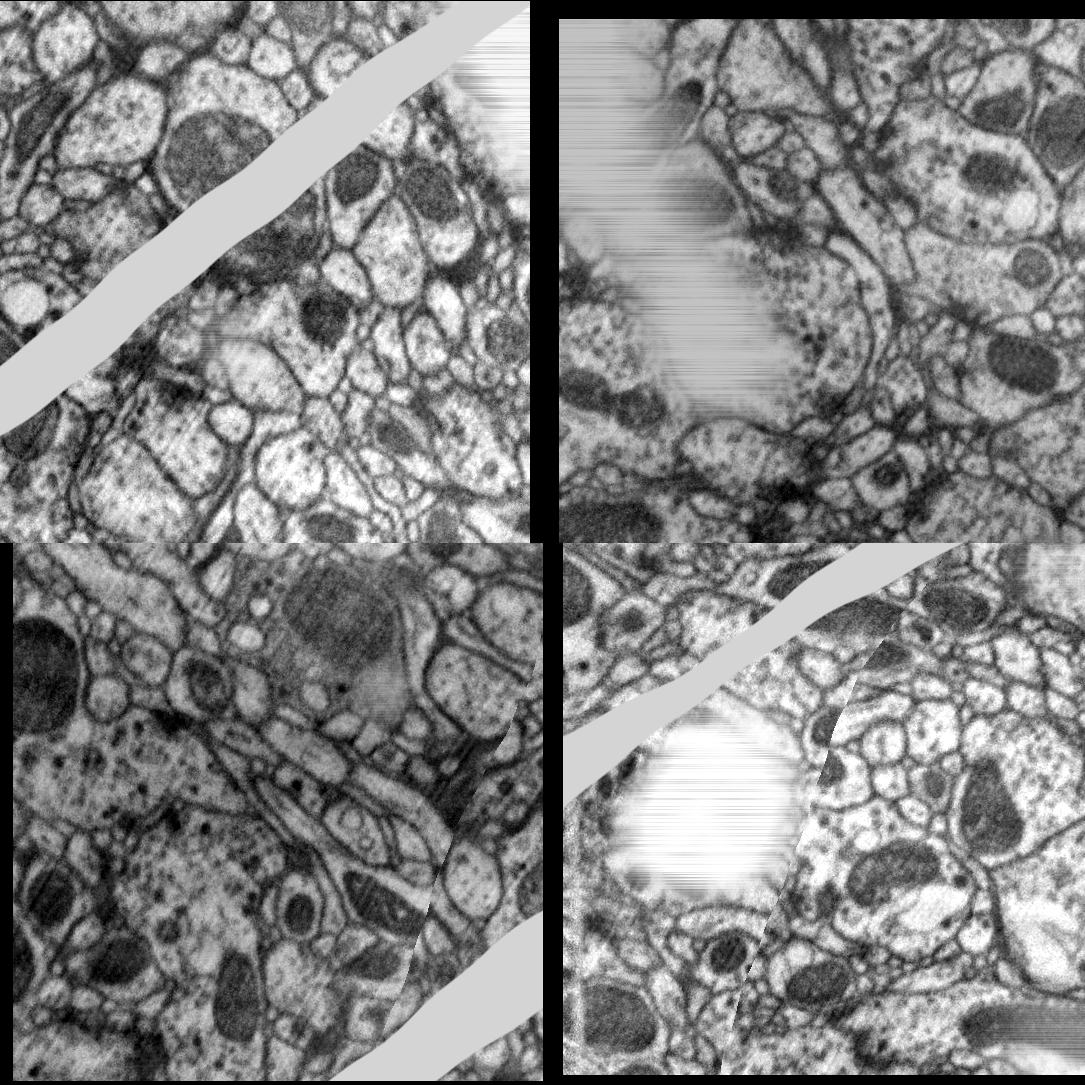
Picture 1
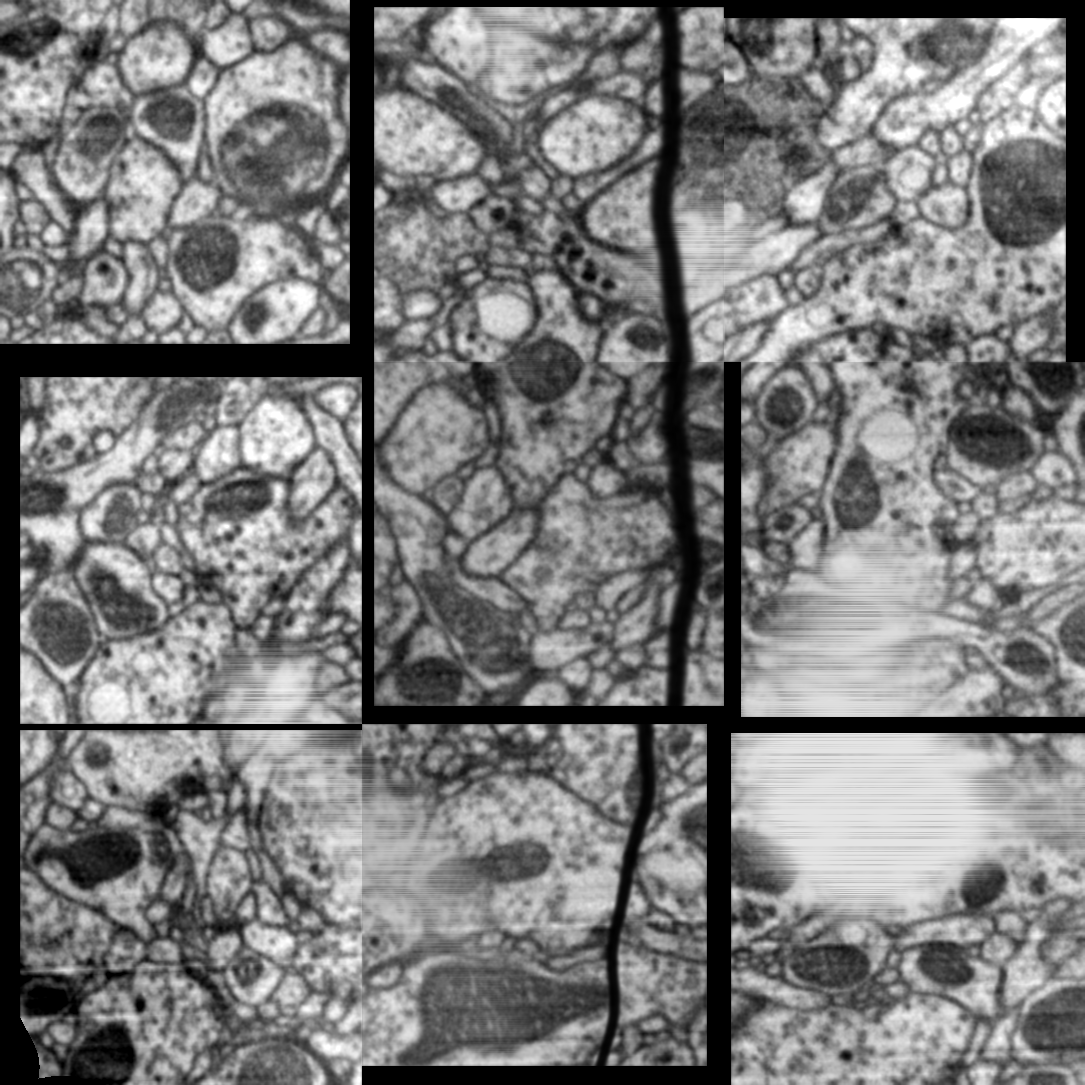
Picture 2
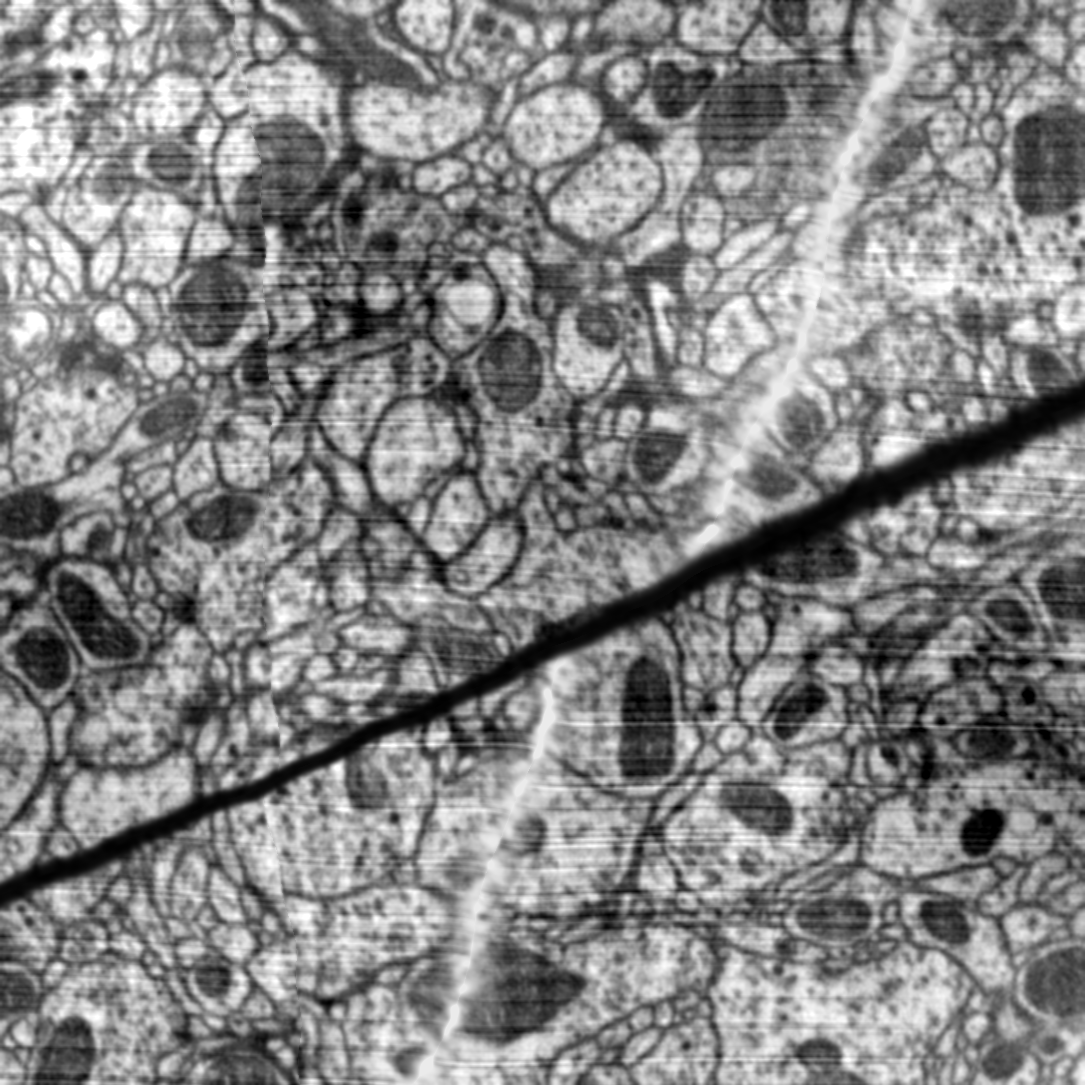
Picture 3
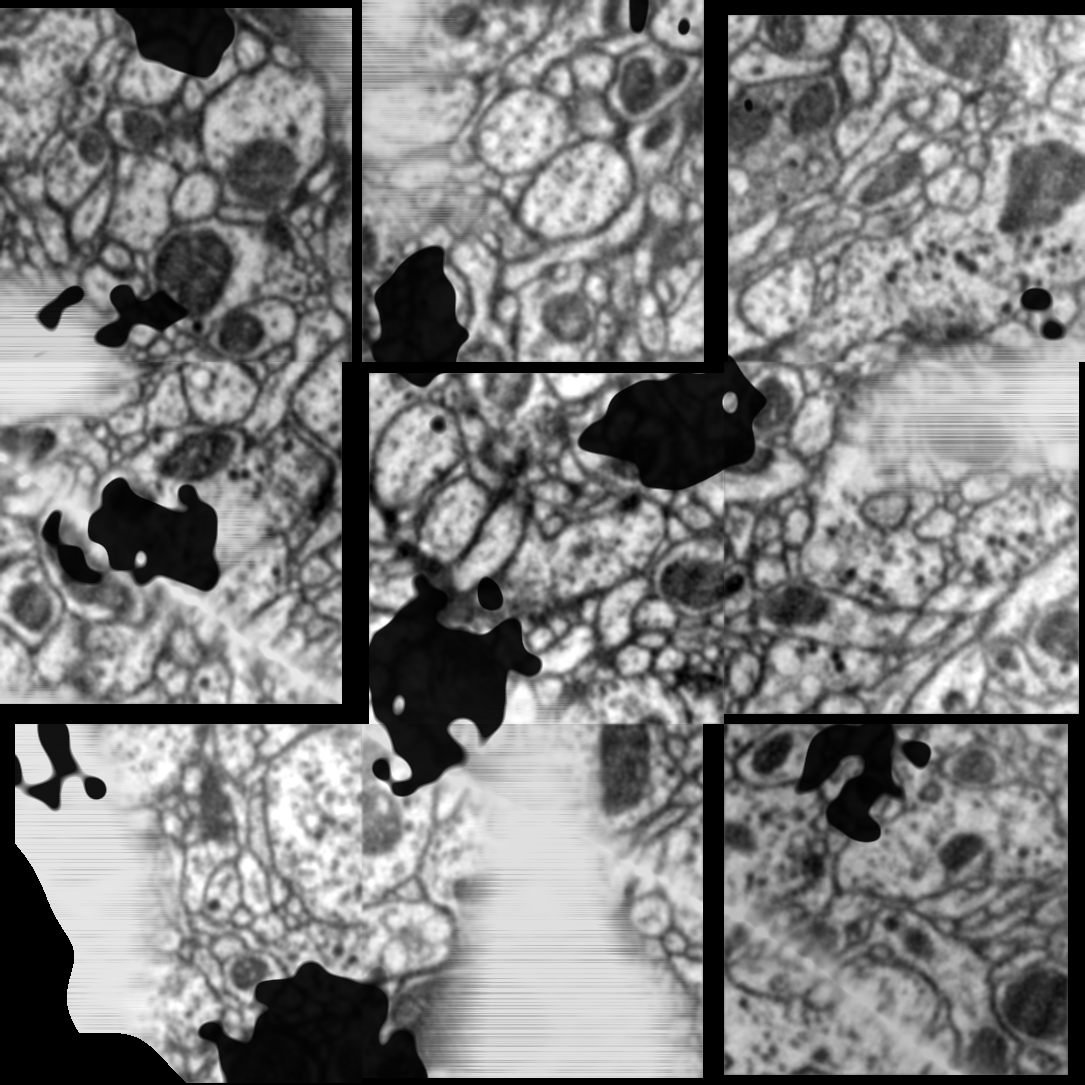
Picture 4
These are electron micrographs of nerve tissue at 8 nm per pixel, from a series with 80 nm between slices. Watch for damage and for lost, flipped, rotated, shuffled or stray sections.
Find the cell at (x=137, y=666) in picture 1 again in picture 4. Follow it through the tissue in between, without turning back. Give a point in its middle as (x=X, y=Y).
(x=934, y=156)

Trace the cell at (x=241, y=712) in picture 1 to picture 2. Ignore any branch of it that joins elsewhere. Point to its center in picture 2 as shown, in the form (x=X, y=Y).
(x=804, y=201)

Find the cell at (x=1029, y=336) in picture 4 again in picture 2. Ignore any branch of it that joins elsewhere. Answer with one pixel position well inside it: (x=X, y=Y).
(x=986, y=352)

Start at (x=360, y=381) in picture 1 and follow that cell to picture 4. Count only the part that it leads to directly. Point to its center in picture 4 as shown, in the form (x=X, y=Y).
(x=141, y=330)

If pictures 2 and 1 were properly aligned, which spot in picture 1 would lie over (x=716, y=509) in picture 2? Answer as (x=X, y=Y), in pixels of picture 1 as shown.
(x=357, y=1029)

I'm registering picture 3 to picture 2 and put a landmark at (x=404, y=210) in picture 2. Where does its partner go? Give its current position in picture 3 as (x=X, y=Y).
(x=378, y=196)

